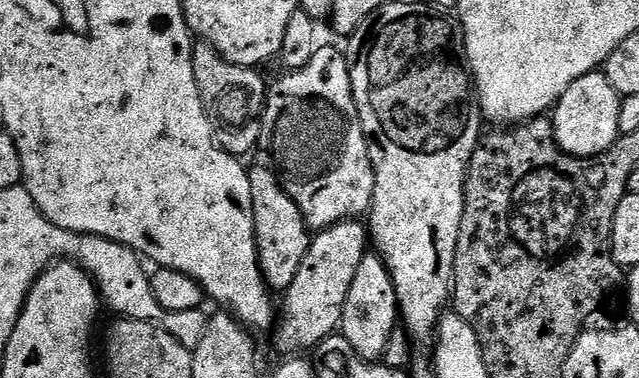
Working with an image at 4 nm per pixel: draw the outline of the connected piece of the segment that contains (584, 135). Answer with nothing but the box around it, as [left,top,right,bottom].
[552,72,622,158]

